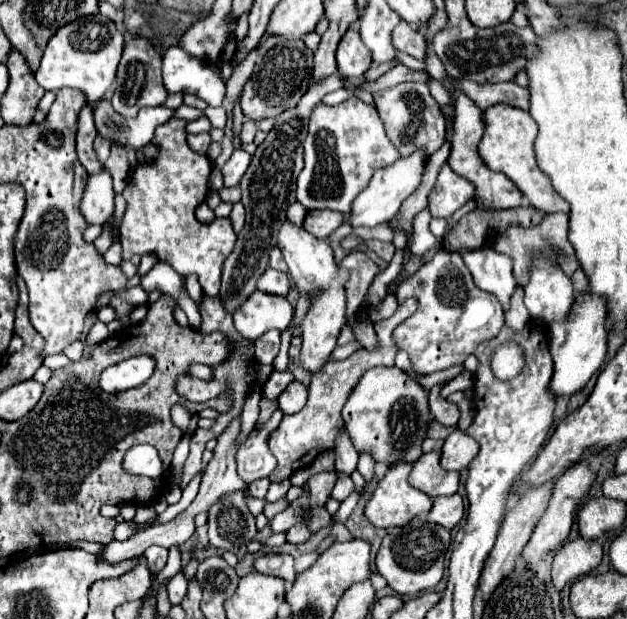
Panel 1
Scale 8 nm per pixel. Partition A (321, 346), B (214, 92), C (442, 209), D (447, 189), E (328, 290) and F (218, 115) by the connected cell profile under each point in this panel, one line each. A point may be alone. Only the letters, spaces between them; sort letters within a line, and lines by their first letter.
A E
B
C D
F

